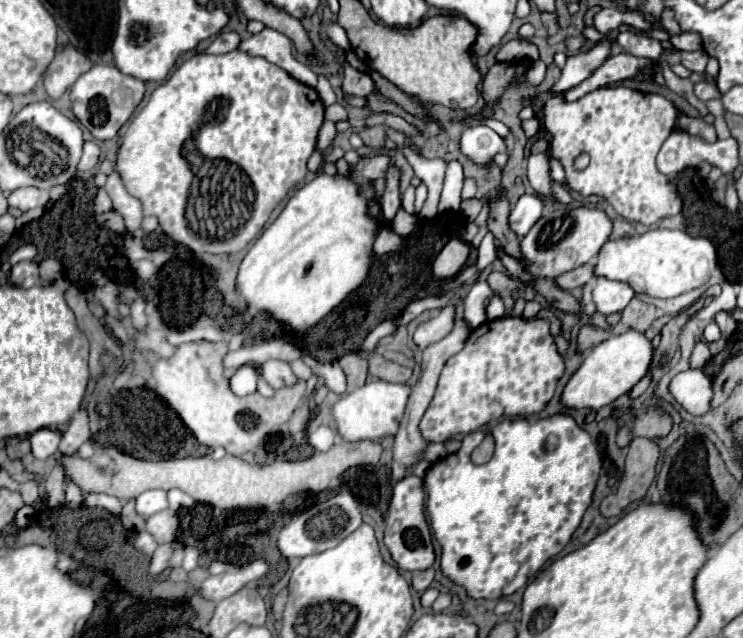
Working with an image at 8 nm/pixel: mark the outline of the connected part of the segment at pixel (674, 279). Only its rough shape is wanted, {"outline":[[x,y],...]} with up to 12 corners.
{"outline":[[658,228],[608,240],[594,276],[674,298],[710,280],[710,240]]}

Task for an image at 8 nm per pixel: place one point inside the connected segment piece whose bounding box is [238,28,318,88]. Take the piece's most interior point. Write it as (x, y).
(270, 44)

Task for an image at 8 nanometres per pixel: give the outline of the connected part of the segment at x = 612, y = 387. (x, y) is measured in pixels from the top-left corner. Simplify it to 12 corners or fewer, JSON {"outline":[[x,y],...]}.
{"outline":[[636,330],[590,350],[562,390],[570,410],[598,410],[652,364]]}

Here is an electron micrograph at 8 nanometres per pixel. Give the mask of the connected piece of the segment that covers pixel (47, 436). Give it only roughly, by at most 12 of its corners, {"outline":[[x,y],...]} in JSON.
{"outline":[[42,428],[30,436],[32,454],[56,454],[60,432]]}

